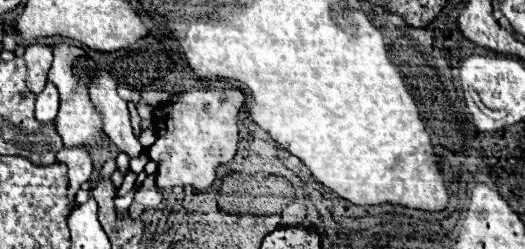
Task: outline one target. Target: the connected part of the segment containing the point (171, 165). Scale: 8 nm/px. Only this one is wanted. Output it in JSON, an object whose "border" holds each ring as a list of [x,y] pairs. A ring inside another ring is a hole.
{"border":[[[206,88],[186,90],[176,94],[170,102],[154,108],[156,142],[148,148],[150,160],[158,164],[156,186],[194,186],[196,190],[208,190],[216,178],[216,170],[228,164],[236,154],[238,144],[238,110],[244,104],[240,90]]]}

